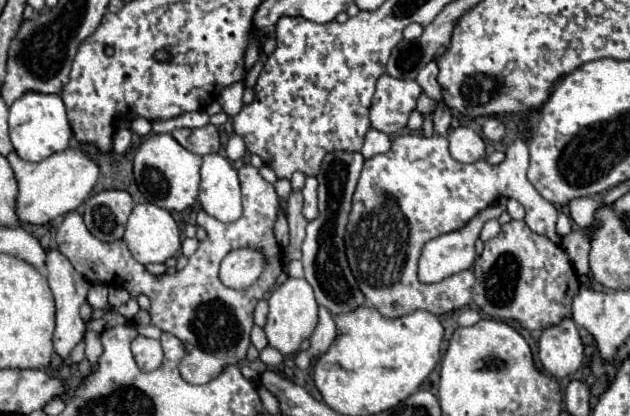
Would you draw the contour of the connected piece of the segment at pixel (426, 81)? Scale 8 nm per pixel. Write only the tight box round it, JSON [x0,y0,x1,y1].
[416,61,442,93]

